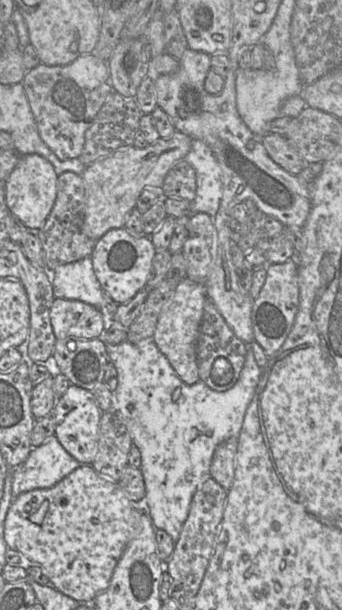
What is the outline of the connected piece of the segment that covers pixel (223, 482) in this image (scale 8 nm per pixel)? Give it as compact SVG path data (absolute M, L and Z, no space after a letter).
M237 439L220 443L213 453L210 476L226 491L231 487L236 464Z

